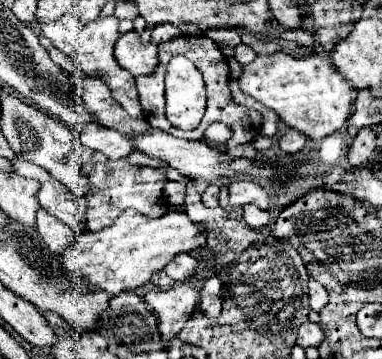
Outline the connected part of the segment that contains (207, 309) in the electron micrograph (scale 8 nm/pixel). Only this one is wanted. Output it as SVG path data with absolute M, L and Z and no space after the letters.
M207 278L203 288L201 288L201 296L199 296L199 308L201 312L215 320L221 314L221 282L219 278Z

